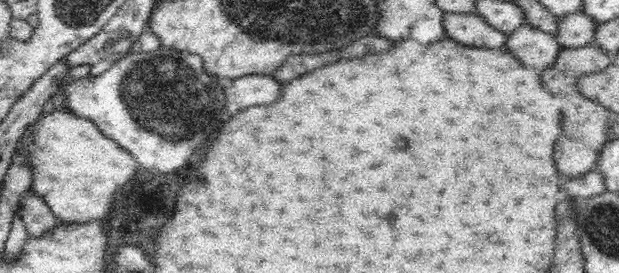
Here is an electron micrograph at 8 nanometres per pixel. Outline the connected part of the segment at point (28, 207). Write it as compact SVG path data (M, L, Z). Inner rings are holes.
M24 192L17 209L20 210L19 214L24 221L27 234L32 238L40 238L48 232L54 232L62 222L36 194Z

